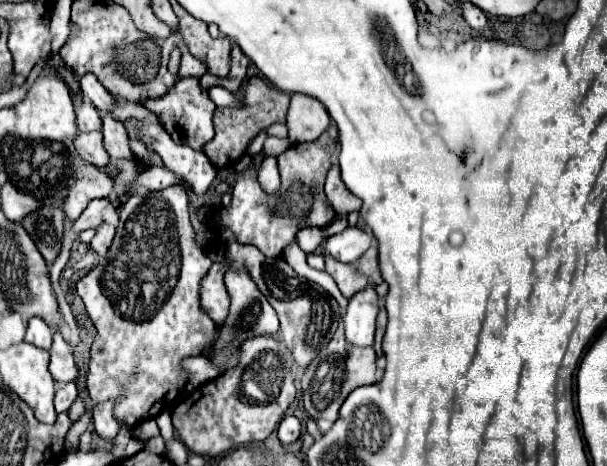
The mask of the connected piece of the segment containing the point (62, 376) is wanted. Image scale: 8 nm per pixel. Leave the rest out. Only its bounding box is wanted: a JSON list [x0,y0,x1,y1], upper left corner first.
[50,332,78,382]

